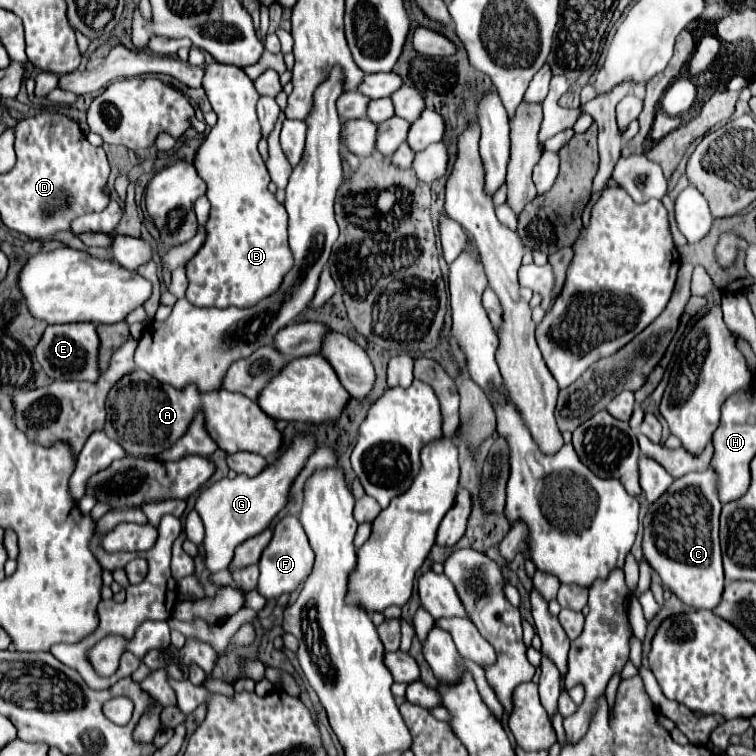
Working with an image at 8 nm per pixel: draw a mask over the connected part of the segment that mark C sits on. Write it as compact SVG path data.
M709 466L703 472L691 472L679 480L675 480L669 490L657 500L647 506L643 518L643 556L649 566L659 574L663 586L671 588L675 596L679 596L685 604L701 610L701 608L715 608L723 594L723 566L721 566L721 548L719 548L719 514L721 514L721 500L717 494L717 472Z

